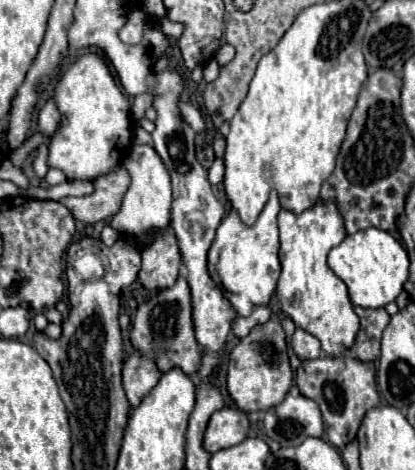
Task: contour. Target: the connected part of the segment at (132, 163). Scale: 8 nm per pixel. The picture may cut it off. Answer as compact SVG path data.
M131 145L125 161L125 169L131 175L129 191L125 193L125 199L121 203L121 209L111 219L111 227L119 233L133 235L137 239L155 237L159 231L167 231L171 227L171 179L169 173L157 157L157 151L151 145Z

